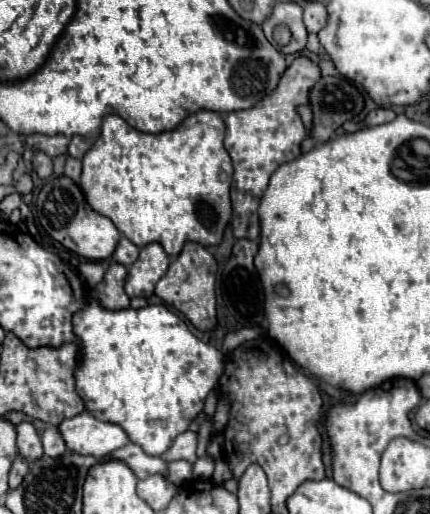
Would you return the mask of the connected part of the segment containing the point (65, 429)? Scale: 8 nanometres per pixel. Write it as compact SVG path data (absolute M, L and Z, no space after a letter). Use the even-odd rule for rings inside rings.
M88 411L64 419L58 431L72 453L92 455L96 459L104 459L128 443L126 433L118 425L102 423Z

